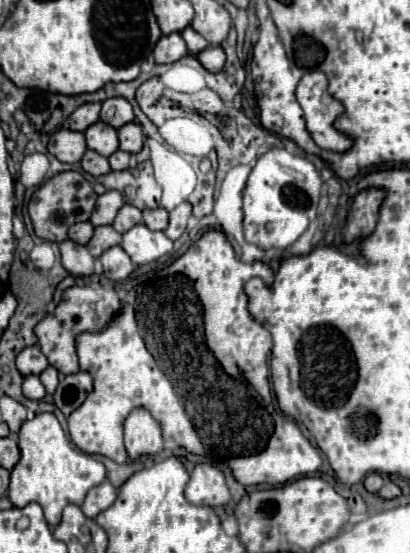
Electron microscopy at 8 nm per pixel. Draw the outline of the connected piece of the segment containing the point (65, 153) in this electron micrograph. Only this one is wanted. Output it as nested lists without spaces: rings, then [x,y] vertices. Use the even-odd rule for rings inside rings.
[[[61,128],[61,130],[57,130],[57,132],[49,138],[47,150],[49,150],[49,154],[53,154],[57,160],[73,164],[73,162],[79,162],[79,160],[81,160],[81,156],[83,156],[85,150],[87,150],[87,144],[85,144],[85,138],[83,138],[81,132],[73,132],[73,130]]]

